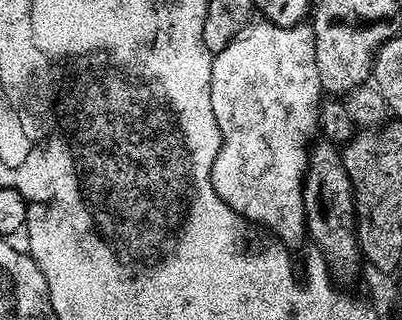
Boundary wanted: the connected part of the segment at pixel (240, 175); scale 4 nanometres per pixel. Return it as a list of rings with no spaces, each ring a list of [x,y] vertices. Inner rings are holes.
[[[266,19],[246,25],[241,35],[225,47],[225,51],[214,54],[211,102],[217,127],[221,131],[221,147],[217,151],[217,159],[213,159],[211,172],[211,182],[219,198],[244,222],[256,221],[264,225],[275,236],[272,238],[280,242],[295,241],[299,236],[302,238],[307,227],[303,173],[307,169],[309,142],[317,133],[321,104],[312,26],[307,23],[274,25]]]

